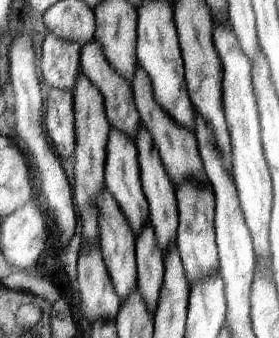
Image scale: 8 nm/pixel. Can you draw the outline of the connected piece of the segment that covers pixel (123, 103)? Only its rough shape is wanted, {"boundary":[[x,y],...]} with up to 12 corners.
{"boundary":[[102,43],[80,50],[80,70],[102,93],[110,126],[131,140],[141,129],[132,83]]}

